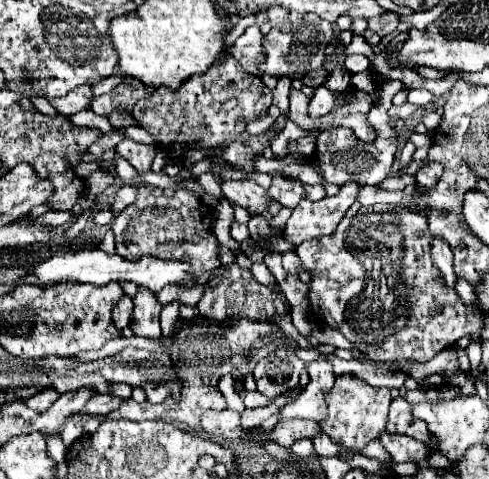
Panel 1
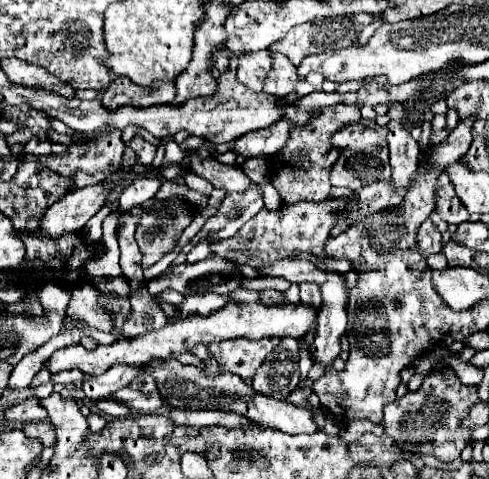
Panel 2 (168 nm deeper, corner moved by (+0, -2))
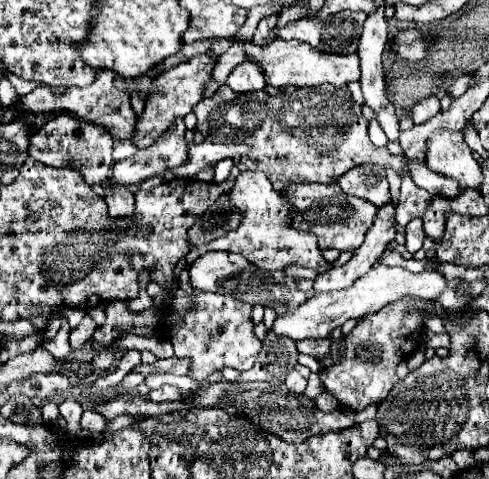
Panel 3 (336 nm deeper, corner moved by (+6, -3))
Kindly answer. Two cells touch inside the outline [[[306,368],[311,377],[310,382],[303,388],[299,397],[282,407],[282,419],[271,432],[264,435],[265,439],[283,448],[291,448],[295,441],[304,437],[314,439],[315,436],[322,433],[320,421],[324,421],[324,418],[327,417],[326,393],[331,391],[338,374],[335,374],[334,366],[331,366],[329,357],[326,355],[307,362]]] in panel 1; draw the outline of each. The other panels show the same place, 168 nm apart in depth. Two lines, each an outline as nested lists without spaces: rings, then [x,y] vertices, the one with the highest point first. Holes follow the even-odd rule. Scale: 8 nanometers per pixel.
[[[321,355],[306,363],[310,382],[294,401],[282,407],[282,420],[305,419],[313,422],[324,421],[327,417],[326,393],[331,391],[338,374],[331,366],[329,357]]]
[[[281,419],[271,432],[265,433],[264,437],[283,448],[291,448],[295,441],[304,437],[314,439],[321,433],[320,422],[305,419]]]

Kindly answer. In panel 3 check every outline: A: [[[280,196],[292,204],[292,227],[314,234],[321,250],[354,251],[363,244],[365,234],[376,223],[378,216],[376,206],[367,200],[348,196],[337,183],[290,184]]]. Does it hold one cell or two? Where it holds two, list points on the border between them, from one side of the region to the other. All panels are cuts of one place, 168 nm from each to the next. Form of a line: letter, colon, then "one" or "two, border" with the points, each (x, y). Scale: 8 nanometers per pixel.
A: one

